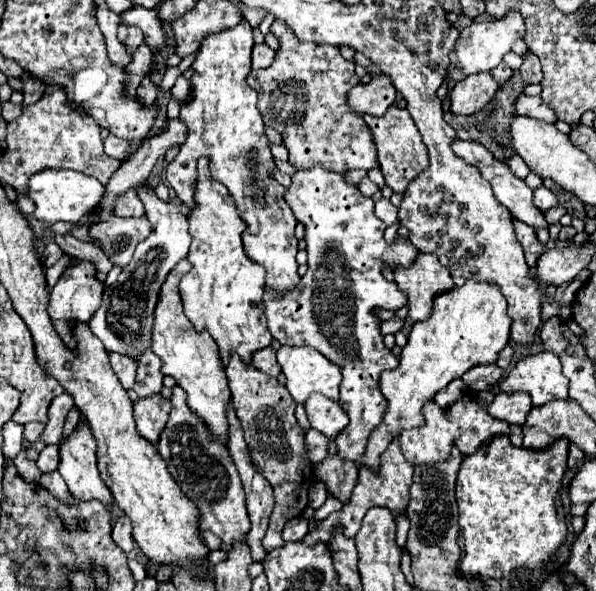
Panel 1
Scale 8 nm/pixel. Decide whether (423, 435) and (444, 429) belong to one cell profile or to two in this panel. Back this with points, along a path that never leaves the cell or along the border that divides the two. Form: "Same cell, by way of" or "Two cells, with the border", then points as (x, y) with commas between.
Same cell, by way of (433, 435)

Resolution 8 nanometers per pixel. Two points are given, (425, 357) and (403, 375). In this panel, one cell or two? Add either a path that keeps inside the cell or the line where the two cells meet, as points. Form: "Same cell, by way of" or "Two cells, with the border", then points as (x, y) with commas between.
Same cell, by way of (413, 368)

